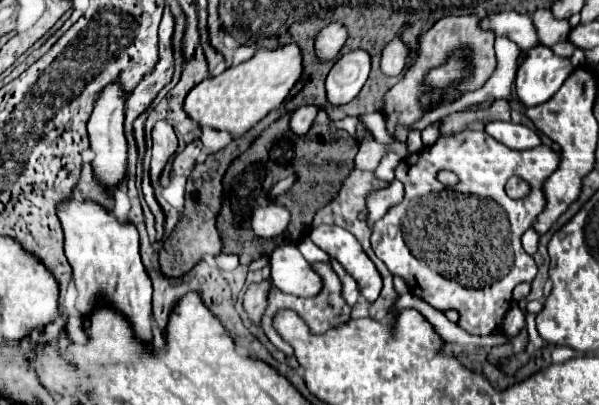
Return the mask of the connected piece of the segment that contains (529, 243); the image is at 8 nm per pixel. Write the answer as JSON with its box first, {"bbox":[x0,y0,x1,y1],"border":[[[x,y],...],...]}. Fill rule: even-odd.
{"bbox":[522,228,540,254],"border":[[[534,228],[526,230],[526,232],[524,232],[524,236],[522,236],[522,246],[524,246],[524,250],[526,250],[528,254],[534,254],[534,252],[537,252],[539,239],[540,236]]]}

